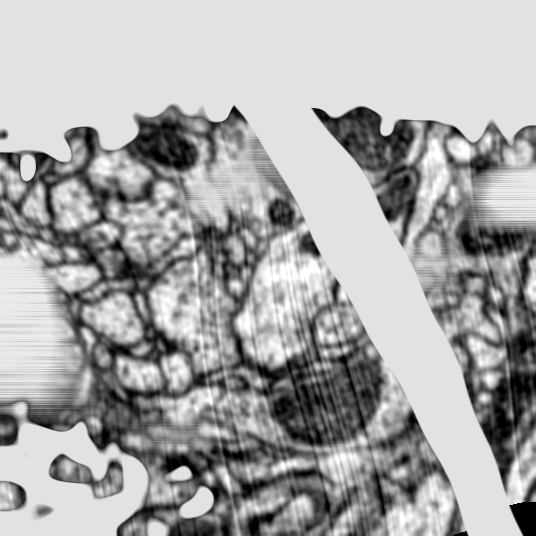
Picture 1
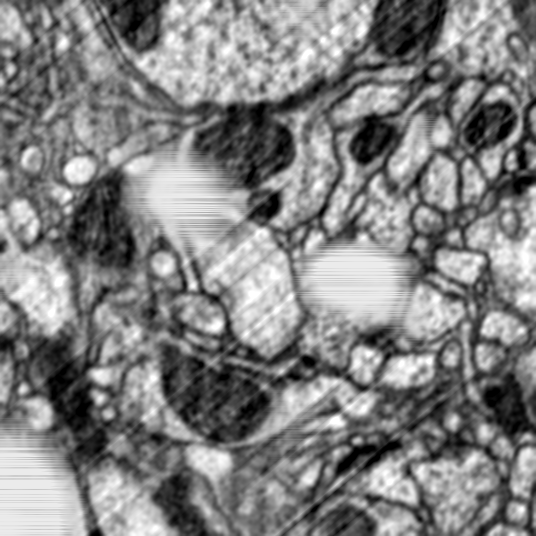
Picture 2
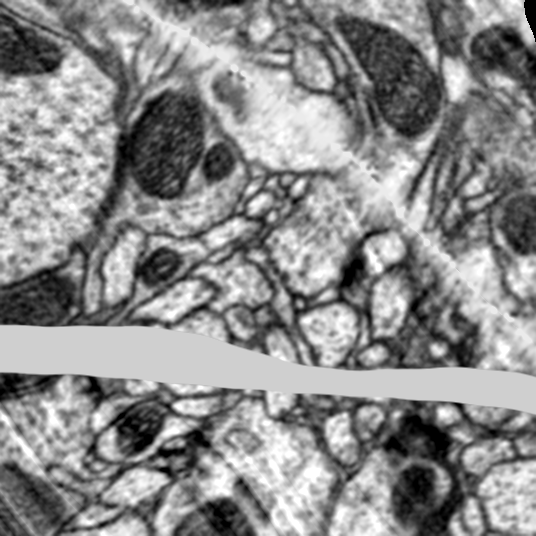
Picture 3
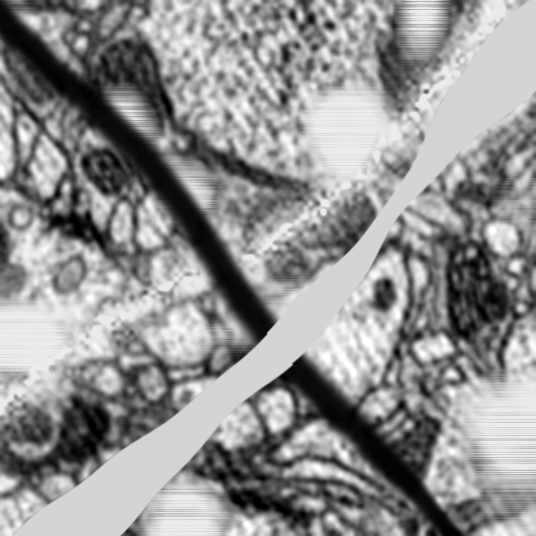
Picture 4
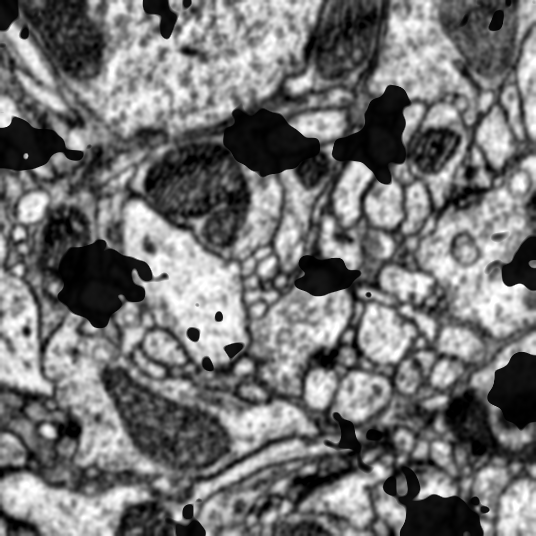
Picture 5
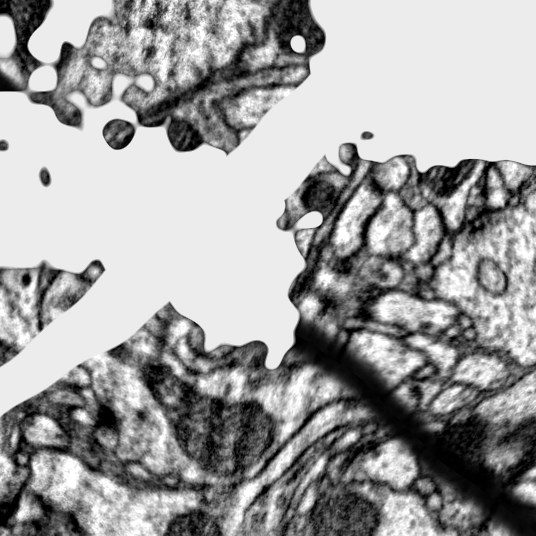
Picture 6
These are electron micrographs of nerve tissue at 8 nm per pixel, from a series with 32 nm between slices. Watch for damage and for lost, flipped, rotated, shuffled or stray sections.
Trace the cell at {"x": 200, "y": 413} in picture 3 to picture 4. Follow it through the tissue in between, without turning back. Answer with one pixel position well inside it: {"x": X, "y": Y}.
{"x": 121, "y": 231}

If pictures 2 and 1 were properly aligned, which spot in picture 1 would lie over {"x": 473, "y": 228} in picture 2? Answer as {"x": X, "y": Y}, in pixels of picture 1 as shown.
{"x": 47, "y": 246}

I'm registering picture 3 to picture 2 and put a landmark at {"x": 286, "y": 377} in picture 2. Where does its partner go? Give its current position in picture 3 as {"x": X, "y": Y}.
{"x": 376, "y": 149}

